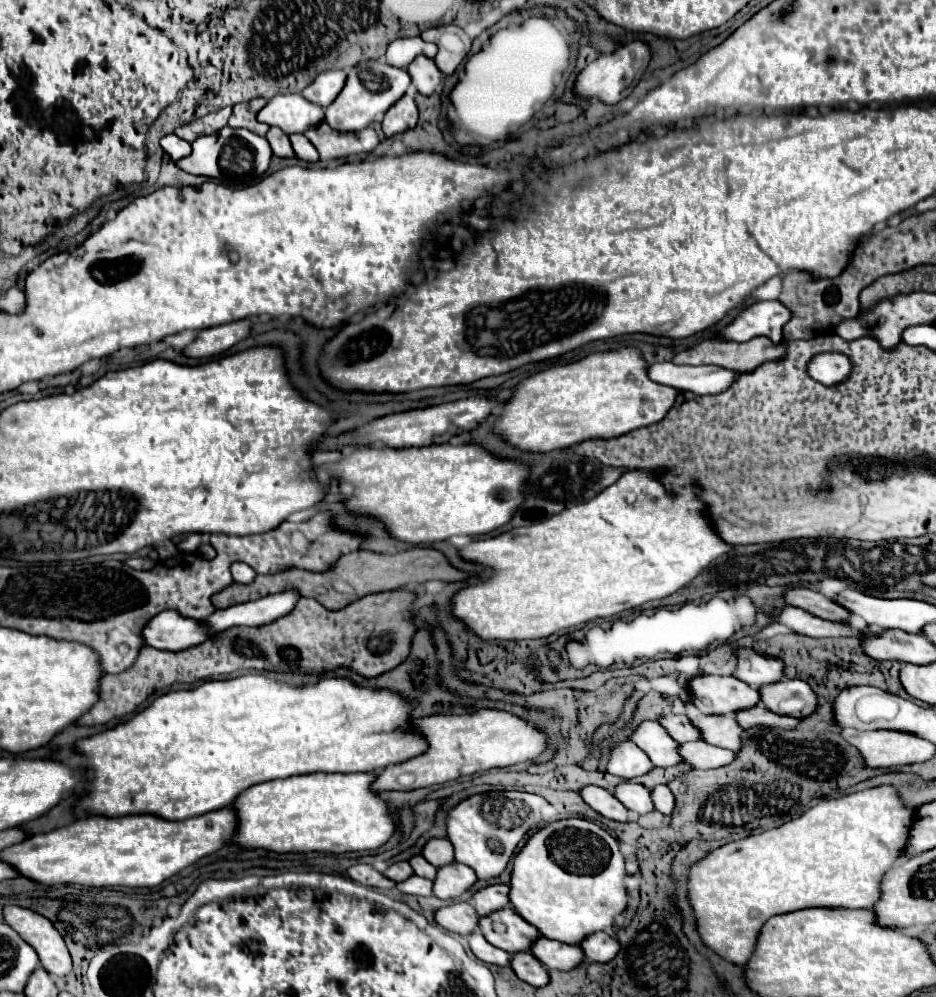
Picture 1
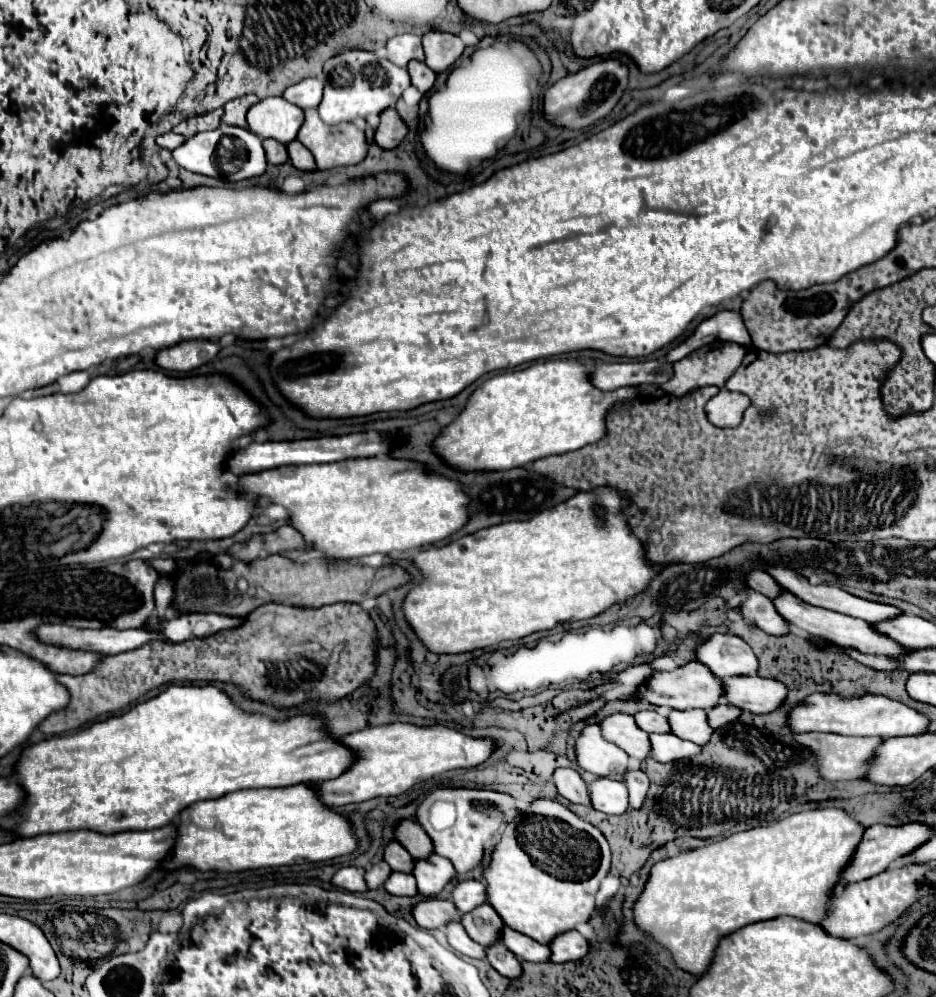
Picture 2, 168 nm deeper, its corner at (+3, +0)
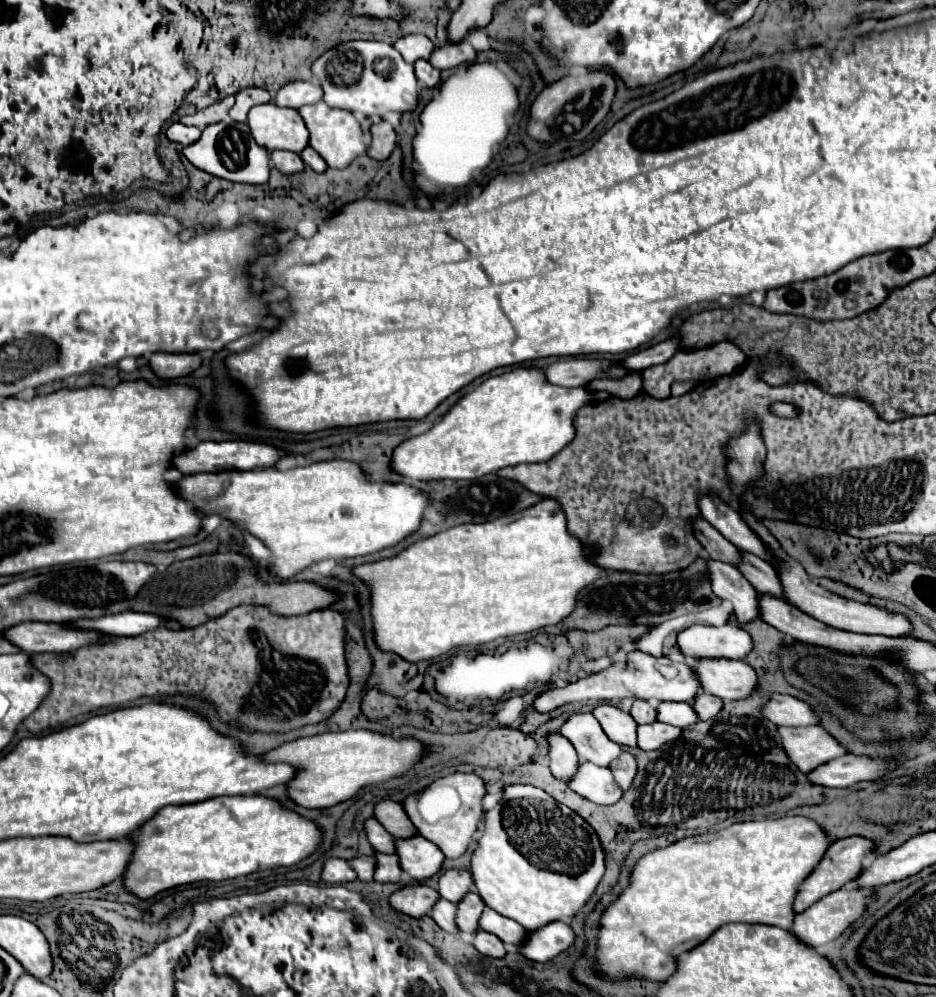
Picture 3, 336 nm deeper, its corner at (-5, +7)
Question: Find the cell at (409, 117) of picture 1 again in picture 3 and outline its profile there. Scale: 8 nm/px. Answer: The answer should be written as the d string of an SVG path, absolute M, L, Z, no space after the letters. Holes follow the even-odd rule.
M381 121L377 125L371 125L371 135L373 135L373 141L367 149L367 155L377 161L385 161L395 149L395 141L397 141L395 129L391 127L391 123Z

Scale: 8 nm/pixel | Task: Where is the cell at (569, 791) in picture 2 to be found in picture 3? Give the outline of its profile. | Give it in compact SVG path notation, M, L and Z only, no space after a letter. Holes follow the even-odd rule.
M549 733L547 735L549 741L549 759L551 759L551 773L561 779L567 781L579 765L579 757L573 749L573 745L569 745L569 739L561 737L561 733Z

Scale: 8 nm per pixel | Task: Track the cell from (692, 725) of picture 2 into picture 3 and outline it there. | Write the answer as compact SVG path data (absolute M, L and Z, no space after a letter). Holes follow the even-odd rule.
M659 703L657 721L683 729L683 727L689 727L691 723L695 723L697 715L689 703Z

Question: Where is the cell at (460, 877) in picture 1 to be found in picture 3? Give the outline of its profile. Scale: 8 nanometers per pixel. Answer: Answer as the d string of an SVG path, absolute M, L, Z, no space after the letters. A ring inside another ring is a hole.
M413 835L407 839L397 839L397 857L399 867L415 881L423 881L433 877L445 859L445 855L421 835Z

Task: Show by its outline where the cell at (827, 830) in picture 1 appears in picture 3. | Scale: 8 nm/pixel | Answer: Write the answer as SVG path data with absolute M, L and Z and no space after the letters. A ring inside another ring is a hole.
M783 817L735 823L727 829L685 837L665 849L645 853L635 863L629 885L609 903L599 919L595 975L605 981L665 981L675 971L679 953L697 947L725 923L757 923L789 929L795 917L793 899L797 887L809 877L827 847L829 841L815 821L807 817Z

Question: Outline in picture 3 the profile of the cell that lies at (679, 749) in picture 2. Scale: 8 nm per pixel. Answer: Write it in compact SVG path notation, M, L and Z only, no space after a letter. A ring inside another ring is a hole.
M653 721L637 727L637 747L643 751L653 751L653 749L659 749L663 743L677 739L679 735L681 735L681 729Z

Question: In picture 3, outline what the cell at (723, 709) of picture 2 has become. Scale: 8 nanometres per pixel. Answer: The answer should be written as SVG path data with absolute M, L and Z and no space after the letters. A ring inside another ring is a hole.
M703 691L697 695L697 701L693 701L693 709L701 721L707 721L721 711L721 703L723 701L719 697L713 697L713 695Z

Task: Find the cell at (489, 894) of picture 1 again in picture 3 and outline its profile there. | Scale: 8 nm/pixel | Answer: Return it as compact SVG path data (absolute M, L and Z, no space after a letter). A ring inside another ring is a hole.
M449 869L439 877L439 895L451 903L459 903L461 897L471 891L473 887L473 879L469 871L457 871L457 869Z

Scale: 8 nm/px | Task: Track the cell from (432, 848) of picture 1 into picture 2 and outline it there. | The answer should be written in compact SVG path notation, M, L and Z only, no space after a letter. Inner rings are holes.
M403 820L395 836L409 850L413 858L425 858L433 854L433 840L429 840L429 836L423 832L423 828L417 822Z

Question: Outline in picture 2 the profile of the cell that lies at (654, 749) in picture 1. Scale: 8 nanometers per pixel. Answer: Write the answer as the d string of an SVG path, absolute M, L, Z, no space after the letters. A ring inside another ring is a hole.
M613 714L601 722L603 736L623 748L631 758L647 760L649 752L649 734L641 730L633 716L629 714Z

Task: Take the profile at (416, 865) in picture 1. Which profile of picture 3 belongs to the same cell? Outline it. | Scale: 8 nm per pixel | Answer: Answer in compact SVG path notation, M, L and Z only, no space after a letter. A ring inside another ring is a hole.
M371 817L365 821L365 833L367 833L367 841L375 851L395 853L395 839L389 833L385 833L385 829L379 825L377 819Z

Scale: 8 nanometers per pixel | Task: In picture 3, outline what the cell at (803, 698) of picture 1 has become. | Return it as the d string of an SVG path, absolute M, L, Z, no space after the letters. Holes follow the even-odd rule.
M697 659L693 665L697 679L701 681L701 689L705 693L711 693L723 701L729 699L743 699L747 697L755 687L757 687L757 673L741 659L733 661L733 659Z

